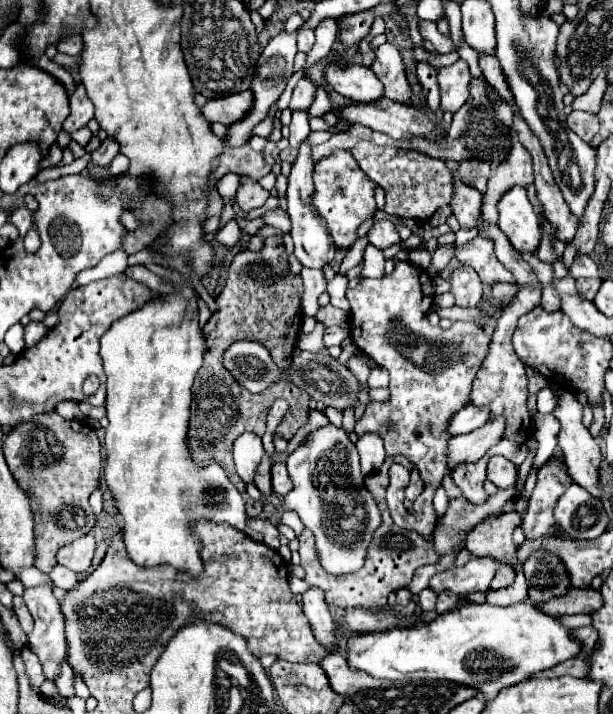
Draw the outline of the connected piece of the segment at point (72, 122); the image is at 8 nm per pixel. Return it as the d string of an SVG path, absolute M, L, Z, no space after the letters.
M78 84L76 94L70 96L70 114L64 120L62 130L68 132L68 134L72 134L72 132L84 128L92 118L94 118L94 104L90 102L90 98L86 98L84 86Z

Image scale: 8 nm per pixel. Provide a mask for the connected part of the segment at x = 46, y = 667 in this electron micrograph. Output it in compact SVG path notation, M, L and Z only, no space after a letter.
M48 584L26 588L22 598L24 598L30 614L34 616L34 630L28 634L28 648L42 662L42 670L44 670L46 680L56 682L56 678L60 676L60 664L66 656L66 636L64 636L64 618L60 612L60 602L54 598L52 588Z

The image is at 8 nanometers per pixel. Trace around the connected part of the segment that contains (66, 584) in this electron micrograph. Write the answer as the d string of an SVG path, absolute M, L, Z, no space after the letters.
M56 564L48 576L50 576L54 586L64 588L64 590L70 590L70 588L74 588L74 584L78 584L78 574L72 572L72 570L66 570L60 564Z

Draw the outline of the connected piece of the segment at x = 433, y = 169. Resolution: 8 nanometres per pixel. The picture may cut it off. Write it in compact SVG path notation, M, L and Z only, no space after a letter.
M358 142L350 152L362 172L386 190L386 214L406 220L430 220L440 206L450 204L454 194L452 172L442 160L430 158L408 146L376 146L372 142Z

